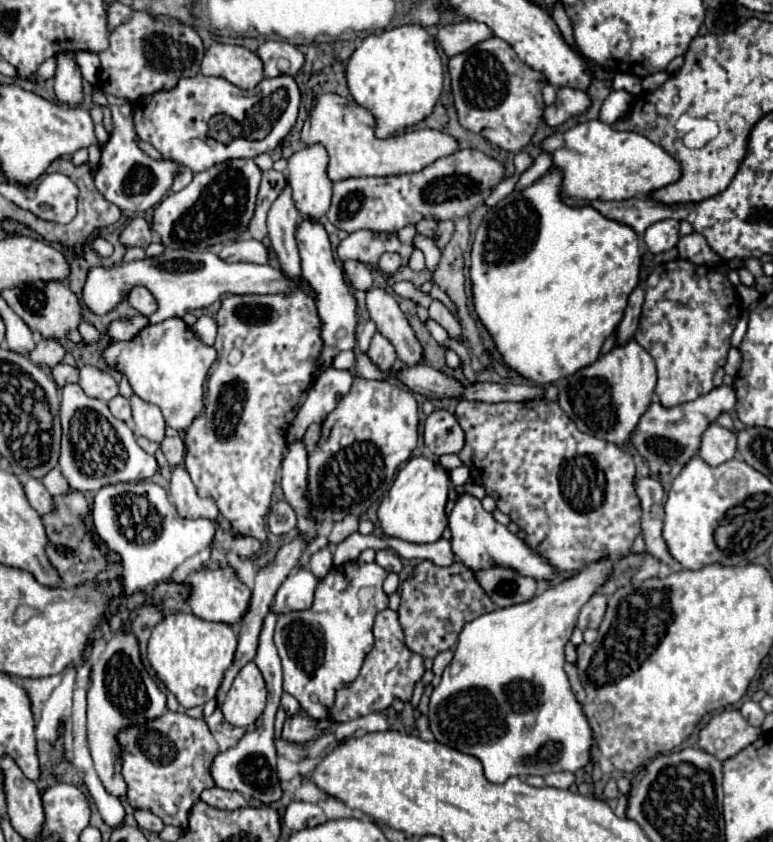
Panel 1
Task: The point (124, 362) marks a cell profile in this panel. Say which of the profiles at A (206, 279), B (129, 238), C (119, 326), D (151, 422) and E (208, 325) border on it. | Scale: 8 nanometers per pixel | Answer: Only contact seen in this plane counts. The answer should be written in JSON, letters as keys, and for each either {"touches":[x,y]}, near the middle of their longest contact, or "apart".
{"A":{"touches":[166,319]},"B":"apart","C":{"touches":[133,337]},"D":{"touches":[154,405]},"E":{"touches":[198,337]}}

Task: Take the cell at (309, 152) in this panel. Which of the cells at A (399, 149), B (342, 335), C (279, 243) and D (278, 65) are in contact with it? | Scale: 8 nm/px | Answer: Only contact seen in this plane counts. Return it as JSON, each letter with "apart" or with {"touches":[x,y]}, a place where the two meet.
{"A":{"touches":[328,157]},"B":{"touches":[312,218]},"C":{"touches":[293,198]},"D":"apart"}

